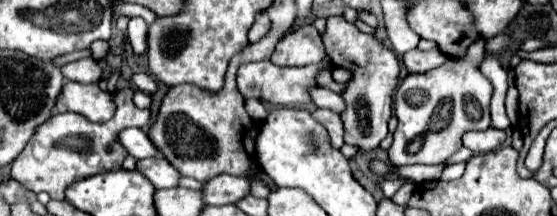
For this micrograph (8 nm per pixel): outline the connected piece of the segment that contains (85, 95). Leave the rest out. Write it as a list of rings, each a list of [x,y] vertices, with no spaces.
[[[66,81],[58,95],[56,111],[74,111],[90,121],[108,121],[116,111],[116,103],[108,91],[100,89],[99,83],[82,84]]]

